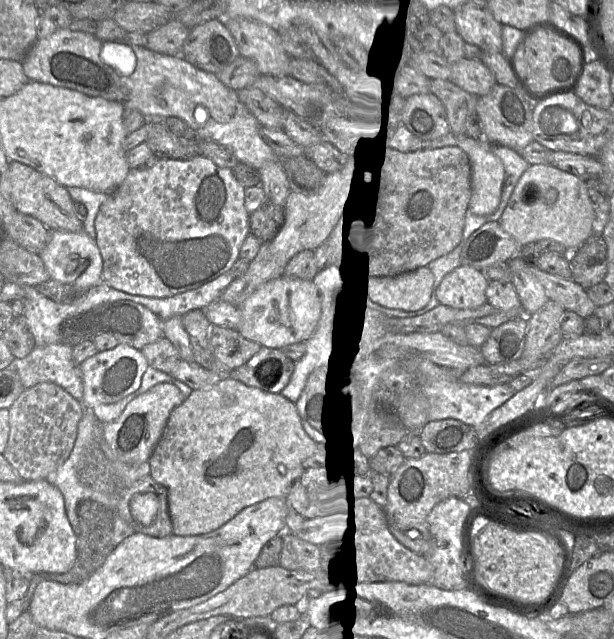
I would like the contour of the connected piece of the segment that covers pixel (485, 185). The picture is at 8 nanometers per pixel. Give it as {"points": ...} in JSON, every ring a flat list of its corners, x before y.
{"points":[[490,144,475,146,468,153,471,166,469,210,480,216,487,216,496,211,505,179,504,165,492,153]]}

